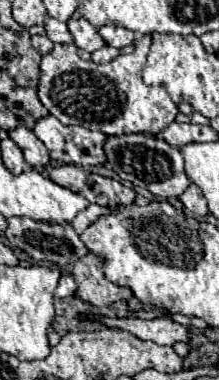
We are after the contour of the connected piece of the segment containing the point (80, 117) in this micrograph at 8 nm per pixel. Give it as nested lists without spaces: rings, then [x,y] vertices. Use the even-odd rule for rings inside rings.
[[[142,36],[136,42],[132,54],[128,54],[128,56],[120,54],[118,58],[114,58],[108,64],[84,62],[76,54],[76,50],[78,48],[74,44],[56,44],[50,54],[42,56],[42,64],[40,64],[38,96],[40,96],[42,104],[48,108],[48,112],[52,116],[56,116],[62,124],[76,124],[76,126],[84,126],[88,130],[98,130],[108,136],[114,136],[114,134],[130,134],[130,132],[156,134],[164,126],[174,122],[174,118],[178,114],[178,106],[172,102],[172,98],[166,94],[166,90],[162,86],[146,86],[142,82],[142,68],[146,64],[146,56],[150,50],[150,36]]]

